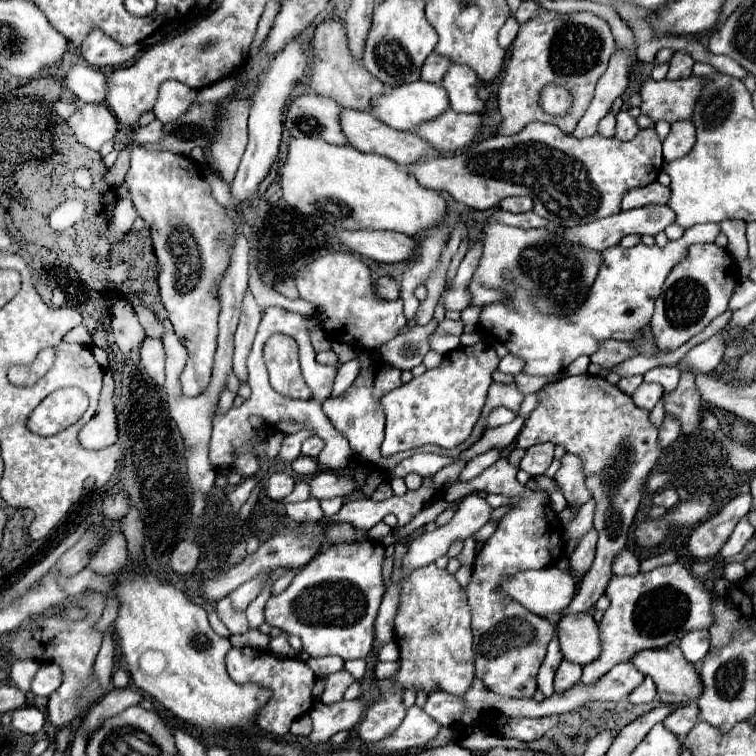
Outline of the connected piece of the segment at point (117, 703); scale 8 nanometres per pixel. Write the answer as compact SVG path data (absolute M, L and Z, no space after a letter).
M130 687L108 691L86 713L84 723L86 723L88 735L94 733L102 725L102 721L106 721L108 717L114 717L114 715L122 713L124 709L128 709L132 705L138 705L140 701L142 701L142 693L136 691L136 689L130 689Z

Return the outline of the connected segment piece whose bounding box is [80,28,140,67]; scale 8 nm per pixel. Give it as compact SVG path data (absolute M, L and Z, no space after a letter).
M97 28L90 32L80 47L80 55L92 67L118 67L130 61L138 51L140 45L122 47Z

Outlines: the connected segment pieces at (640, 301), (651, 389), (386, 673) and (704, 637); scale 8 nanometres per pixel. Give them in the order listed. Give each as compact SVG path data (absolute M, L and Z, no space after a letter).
M718 223L694 225L684 231L678 241L668 241L666 247L658 245L634 245L630 249L610 247L602 251L602 265L586 301L570 317L542 315L534 309L530 293L516 291L516 299L508 299L494 305L484 305L480 313L480 325L494 333L512 355L524 359L524 375L556 375L564 371L580 355L592 355L598 343L604 339L630 341L640 329L650 323L654 301L664 285L668 273L686 257L688 247L694 243L714 243L718 235Z
M642 383L642 385L634 391L632 399L634 399L634 403L636 403L638 407L652 411L652 407L660 401L662 393L664 393L662 385L658 385L658 383Z
M396 661L378 662L376 669L374 669L374 675L376 675L376 679L378 679L378 681L388 679L388 677L392 677L392 675L394 675L394 671L398 671L396 667L398 667L398 663L396 663Z
M706 629L702 631L690 631L680 639L680 649L684 653L684 657L690 663L698 663L706 657L708 649L710 649L710 633Z

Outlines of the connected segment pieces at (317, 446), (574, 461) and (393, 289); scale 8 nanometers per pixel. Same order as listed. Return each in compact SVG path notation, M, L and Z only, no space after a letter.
M312 435L312 437L308 437L302 443L302 455L306 455L306 457L318 457L318 453L322 451L322 447L324 447L322 439L316 437L316 435Z
M566 453L562 457L562 467L556 473L554 481L558 483L560 491L566 495L568 505L582 505L584 501L580 499L580 495L590 495L592 497L592 493L586 489L584 479L586 479L586 475L582 473L582 459Z
M380 277L376 283L376 295L384 301L394 301L398 299L398 285L392 277Z

